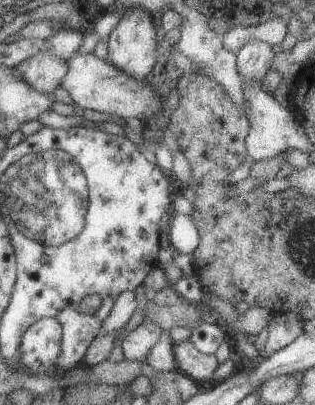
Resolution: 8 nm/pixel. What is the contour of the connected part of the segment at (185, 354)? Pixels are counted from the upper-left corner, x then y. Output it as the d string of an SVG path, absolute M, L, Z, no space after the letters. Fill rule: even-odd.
M188 339L172 344L173 358L176 369L195 383L213 379L213 371L219 365L214 354L199 352Z

